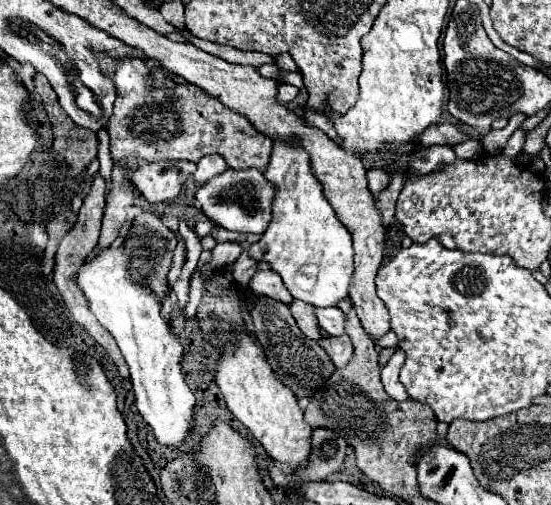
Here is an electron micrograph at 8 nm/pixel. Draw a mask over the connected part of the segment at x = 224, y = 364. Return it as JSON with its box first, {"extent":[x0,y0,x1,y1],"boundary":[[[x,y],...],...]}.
{"extent":[216,333,312,471],"boundary":[[[244,333],[238,341],[226,347],[218,363],[216,383],[226,399],[230,413],[254,435],[254,439],[264,447],[264,451],[280,465],[292,471],[306,467],[310,455],[312,427],[304,421],[304,413],[290,389],[286,389],[266,363],[262,347]]]}

